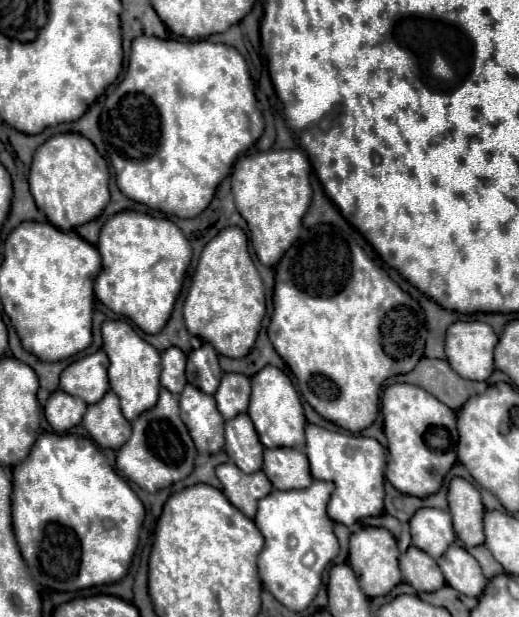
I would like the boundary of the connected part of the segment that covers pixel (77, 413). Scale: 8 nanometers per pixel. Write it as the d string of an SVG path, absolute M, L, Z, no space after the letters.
M57 390L49 396L49 400L45 404L45 418L53 430L65 432L81 422L85 410L87 410L87 404L83 400L71 396L63 390Z

